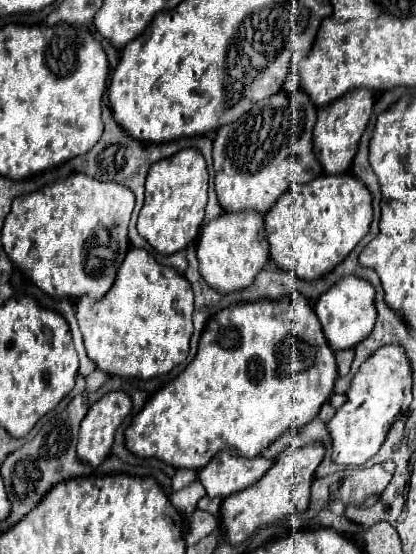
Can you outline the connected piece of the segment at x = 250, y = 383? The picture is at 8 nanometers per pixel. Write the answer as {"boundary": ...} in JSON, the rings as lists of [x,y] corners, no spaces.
{"boundary":[[[282,296],[278,300],[256,300],[256,302],[242,302],[242,304],[236,304],[236,306],[230,306],[226,310],[222,310],[220,314],[214,314],[204,332],[202,332],[202,338],[200,338],[200,346],[198,346],[198,354],[194,358],[192,364],[186,366],[186,370],[174,378],[172,382],[168,382],[162,390],[158,390],[148,402],[146,406],[142,408],[140,414],[134,416],[130,428],[126,430],[126,448],[140,456],[140,458],[158,458],[174,468],[192,468],[192,470],[200,470],[202,466],[206,466],[206,462],[210,462],[210,458],[214,454],[218,454],[218,450],[228,444],[232,448],[238,450],[238,454],[246,456],[246,458],[254,458],[254,456],[260,456],[262,450],[266,450],[282,432],[286,432],[288,428],[302,428],[306,426],[308,422],[312,422],[322,404],[330,400],[330,396],[334,394],[334,382],[338,378],[338,366],[336,366],[336,358],[334,358],[334,350],[330,348],[330,344],[326,342],[324,334],[322,334],[322,328],[320,328],[320,322],[314,314],[314,308],[310,306],[308,298],[304,296]]]}

